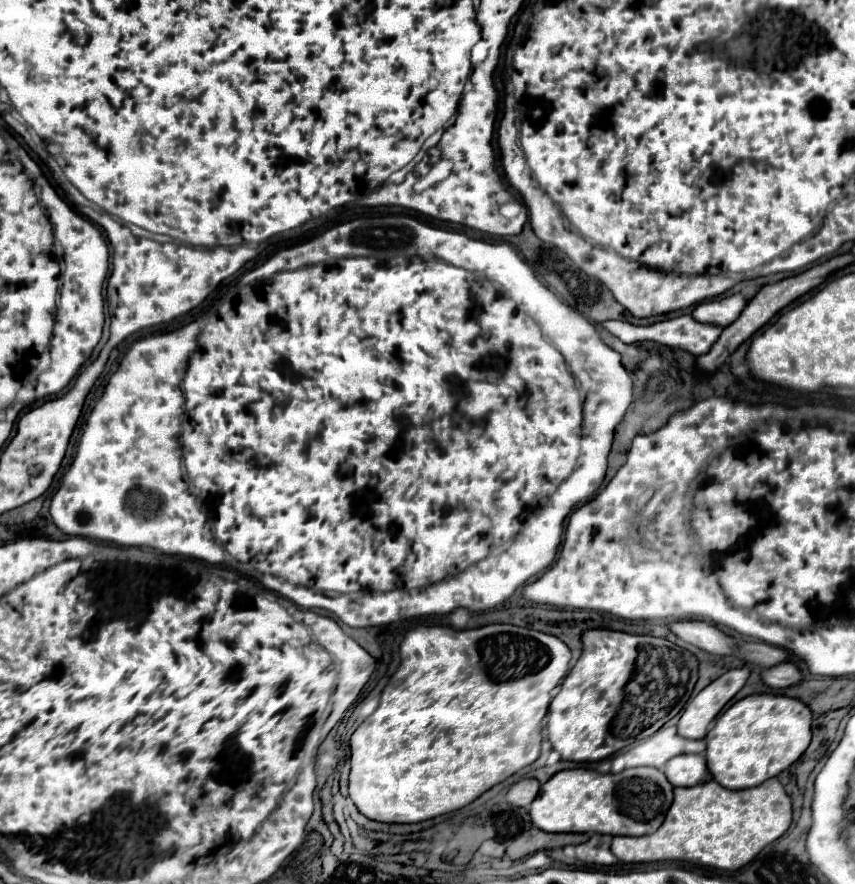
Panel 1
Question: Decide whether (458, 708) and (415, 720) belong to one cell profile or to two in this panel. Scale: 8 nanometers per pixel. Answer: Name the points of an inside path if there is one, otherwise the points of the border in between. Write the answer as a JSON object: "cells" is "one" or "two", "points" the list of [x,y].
{"cells":"one","points":[[425,714]]}

